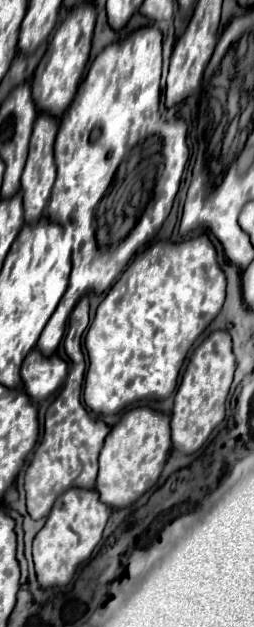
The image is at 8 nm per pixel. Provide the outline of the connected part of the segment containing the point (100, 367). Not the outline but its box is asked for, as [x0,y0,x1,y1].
[85,235,225,417]

